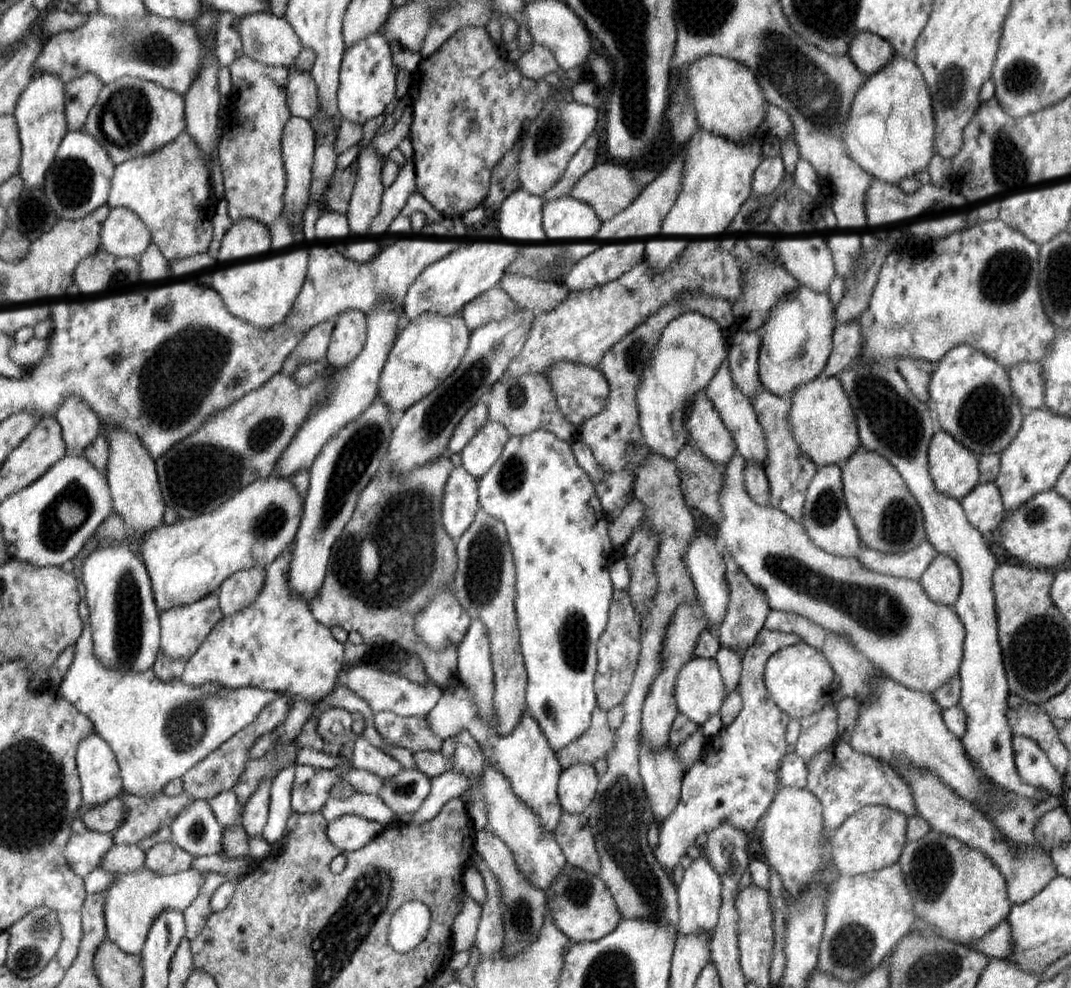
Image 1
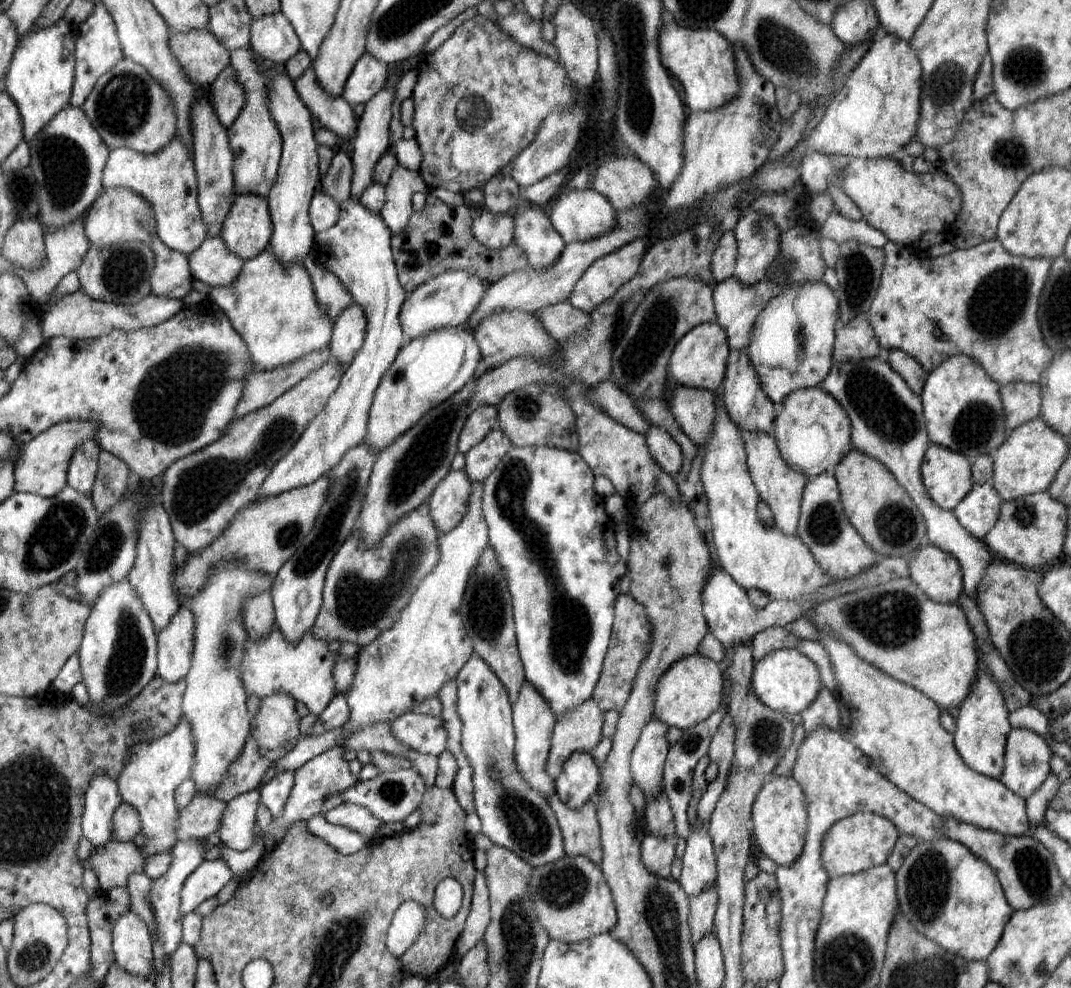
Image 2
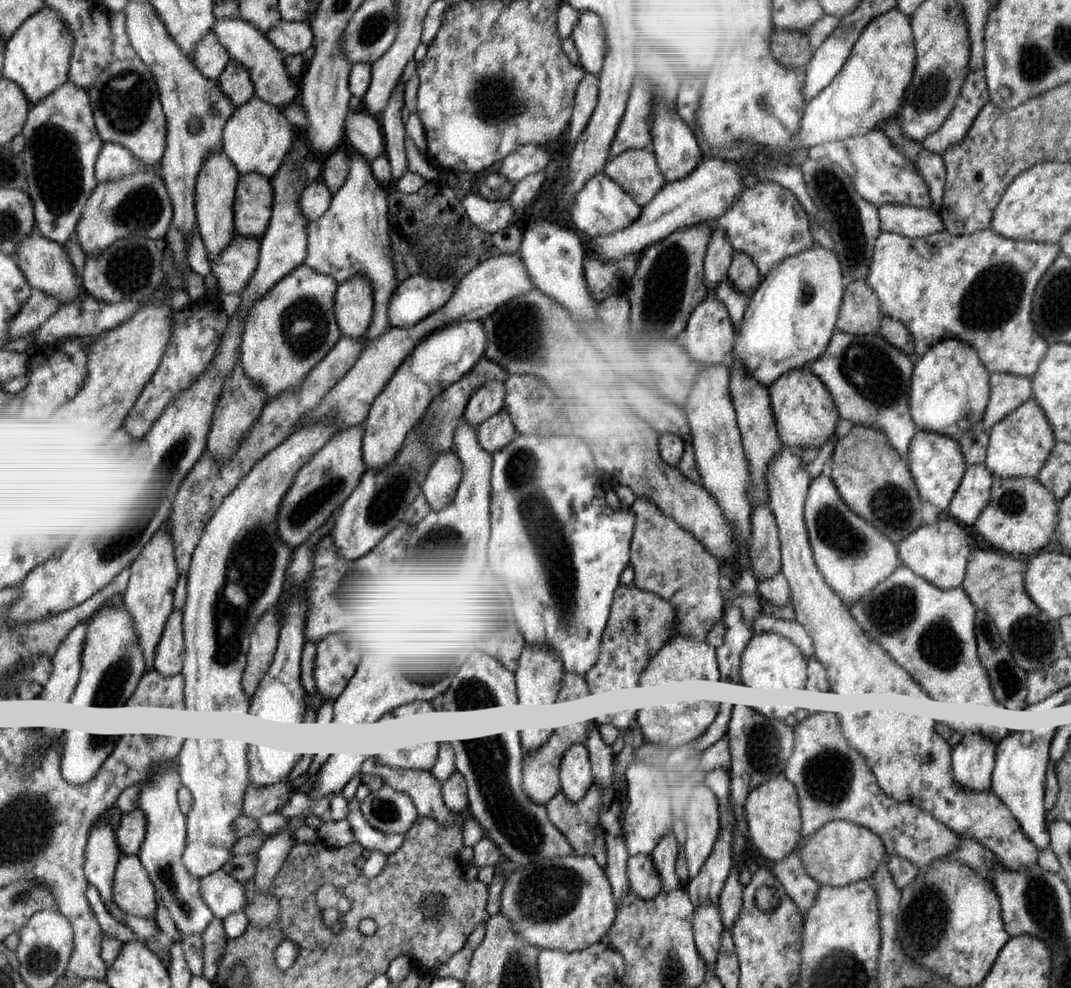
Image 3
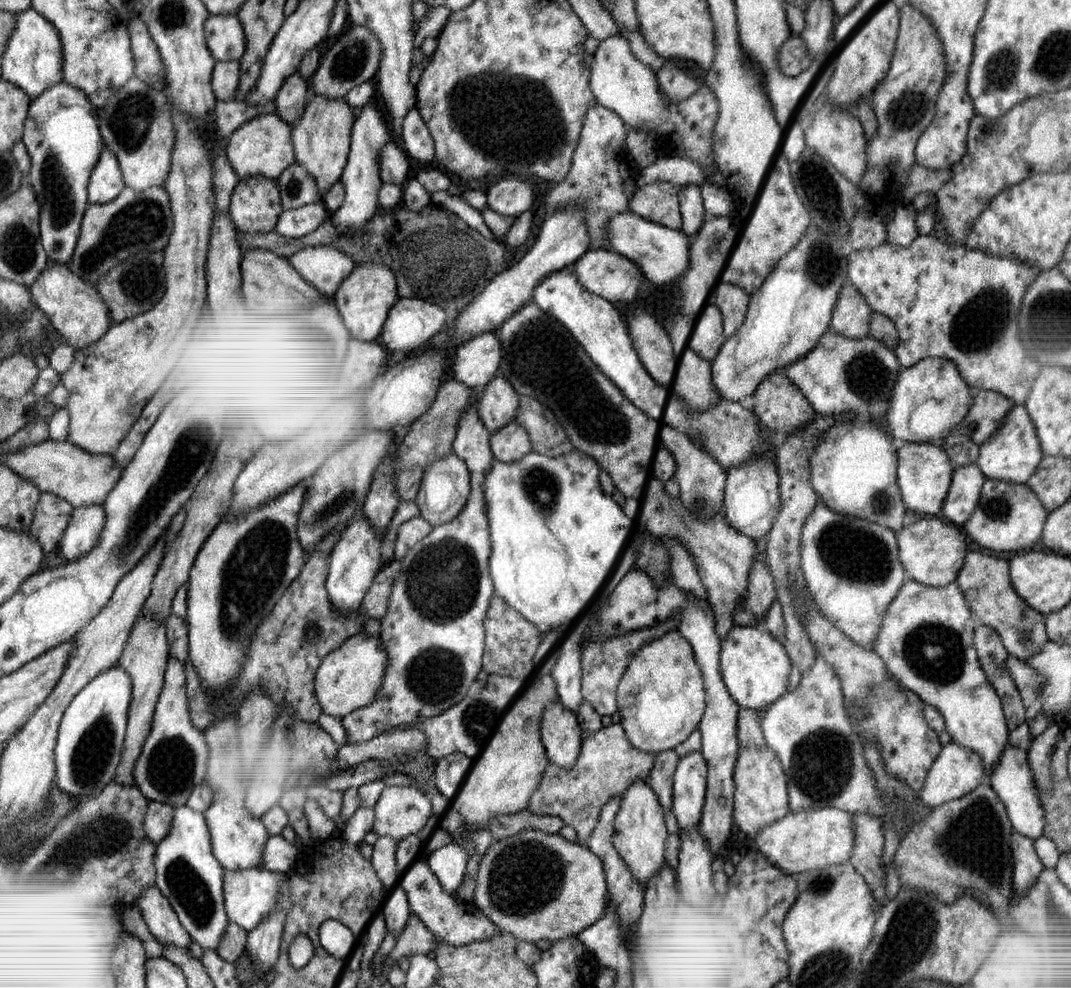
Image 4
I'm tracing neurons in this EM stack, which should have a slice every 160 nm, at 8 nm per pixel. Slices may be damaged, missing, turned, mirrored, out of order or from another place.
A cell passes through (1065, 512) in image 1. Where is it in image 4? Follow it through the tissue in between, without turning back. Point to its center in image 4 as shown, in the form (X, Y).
(1009, 518)

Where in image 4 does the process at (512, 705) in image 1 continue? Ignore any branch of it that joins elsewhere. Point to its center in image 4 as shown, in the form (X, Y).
(513, 640)

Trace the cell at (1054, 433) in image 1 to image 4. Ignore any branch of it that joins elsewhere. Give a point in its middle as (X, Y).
(1011, 454)

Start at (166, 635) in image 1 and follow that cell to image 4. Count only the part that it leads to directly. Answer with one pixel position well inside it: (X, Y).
(175, 760)

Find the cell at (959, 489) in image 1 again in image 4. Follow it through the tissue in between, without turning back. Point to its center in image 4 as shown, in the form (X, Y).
(925, 474)

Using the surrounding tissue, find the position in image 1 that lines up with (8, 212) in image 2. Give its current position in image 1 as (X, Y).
(10, 229)

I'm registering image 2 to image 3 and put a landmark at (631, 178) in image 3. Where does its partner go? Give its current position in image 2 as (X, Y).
(632, 197)

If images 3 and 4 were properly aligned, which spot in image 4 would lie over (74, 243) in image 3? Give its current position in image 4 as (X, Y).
(76, 253)

